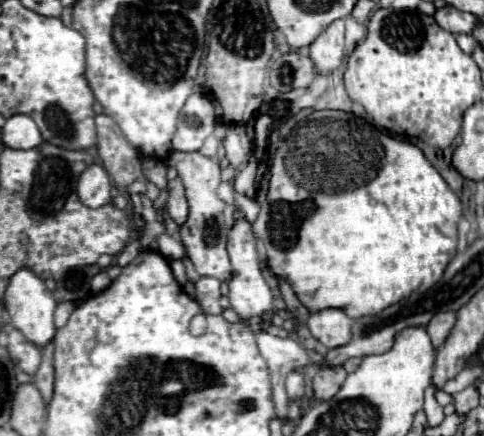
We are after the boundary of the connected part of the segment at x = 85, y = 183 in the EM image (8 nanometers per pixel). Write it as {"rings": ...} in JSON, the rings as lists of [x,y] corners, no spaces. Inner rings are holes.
{"rings":[[[93,163],[89,165],[77,183],[77,195],[87,207],[101,207],[111,201],[111,181],[107,171],[99,165]]]}

